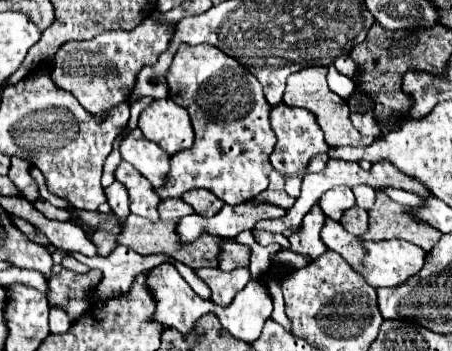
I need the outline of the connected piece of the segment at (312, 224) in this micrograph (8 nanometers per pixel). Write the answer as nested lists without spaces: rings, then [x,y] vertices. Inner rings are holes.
[[[315,204],[303,218],[303,224],[297,232],[293,232],[289,236],[289,242],[291,242],[291,250],[293,252],[299,252],[299,254],[307,254],[311,256],[313,260],[319,258],[327,246],[321,242],[321,226],[325,222],[325,216],[323,216],[323,210],[319,204]]]

